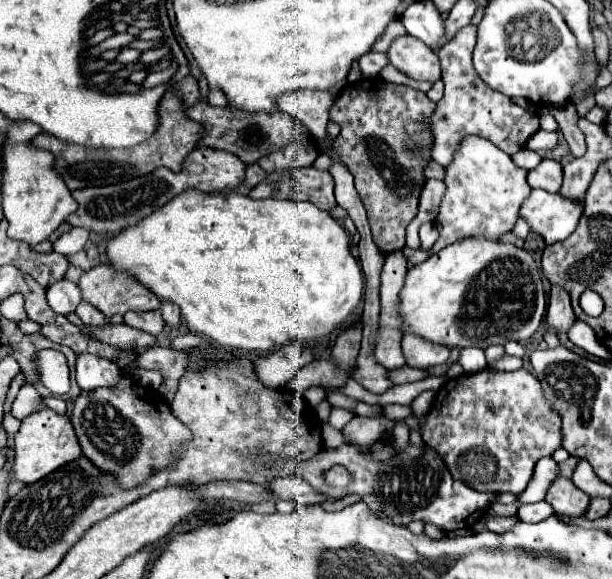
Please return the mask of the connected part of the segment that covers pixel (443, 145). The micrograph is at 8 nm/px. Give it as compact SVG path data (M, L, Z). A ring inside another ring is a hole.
M466 25L466 27L458 29L454 39L450 39L438 51L440 63L444 63L442 79L444 79L446 87L444 87L444 97L436 105L434 117L430 117L430 129L434 133L432 159L444 167L448 167L452 163L460 141L468 135L484 137L484 139L492 141L504 153L514 155L540 129L538 113L518 107L516 103L512 103L510 97L506 97L502 93L494 93L488 85L482 85L482 81L478 81L478 75L474 75L474 67L470 61L474 45L476 45L476 27Z

